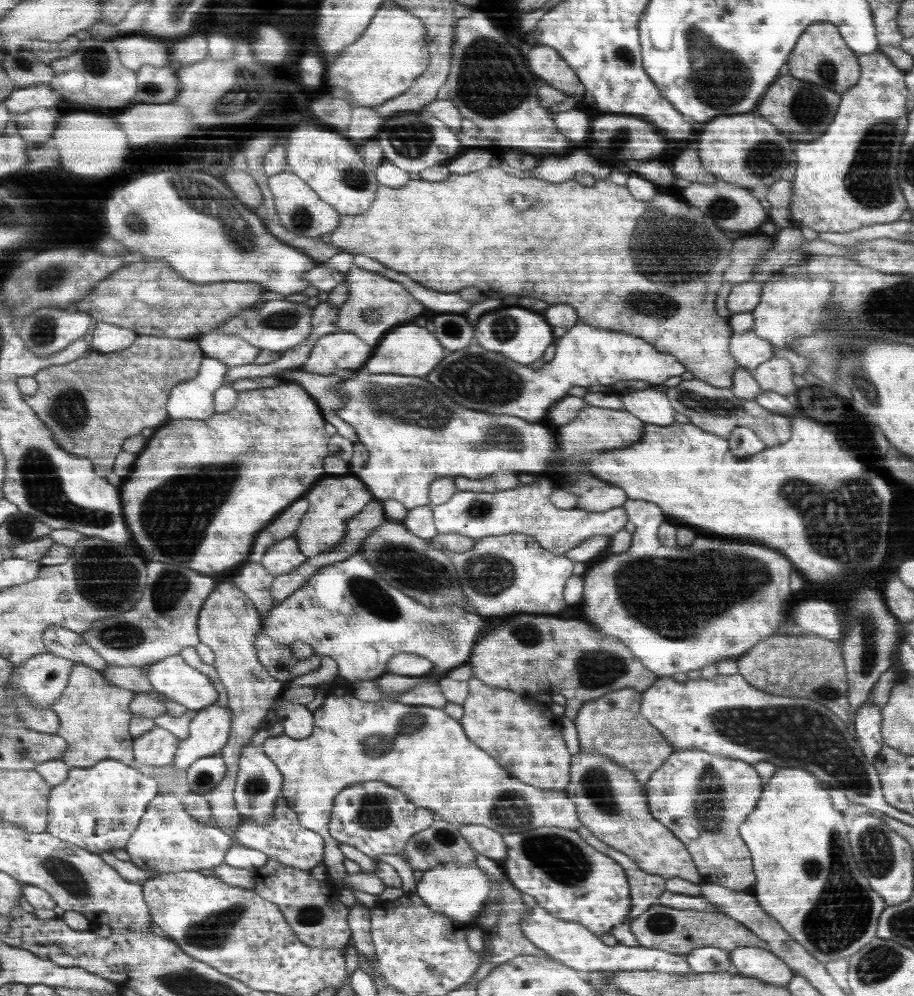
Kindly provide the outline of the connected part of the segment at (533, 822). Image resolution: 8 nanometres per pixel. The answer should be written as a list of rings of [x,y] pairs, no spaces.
[[[353,694],[331,695],[313,712],[313,731],[309,737],[270,736],[263,743],[263,754],[277,764],[284,776],[282,796],[287,800],[288,807],[296,812],[300,824],[308,830],[317,831],[325,839],[323,863],[326,864],[328,877],[332,879],[345,878],[348,874],[338,839],[329,833],[337,794],[368,780],[378,780],[404,792],[415,806],[434,812],[445,822],[487,826],[503,836],[546,827],[578,830],[581,825],[576,803],[566,792],[538,789],[513,778],[488,752],[476,746],[468,738],[461,722],[450,718],[443,708],[407,705],[387,699],[364,702]]]

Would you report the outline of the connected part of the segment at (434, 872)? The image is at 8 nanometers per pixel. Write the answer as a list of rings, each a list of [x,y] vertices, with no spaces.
[[[476,862],[470,864],[444,864],[434,866],[424,872],[422,880],[417,882],[416,894],[424,900],[426,906],[436,914],[459,920],[463,923],[473,923],[477,920],[486,899],[492,890],[489,882],[490,875],[482,870]]]

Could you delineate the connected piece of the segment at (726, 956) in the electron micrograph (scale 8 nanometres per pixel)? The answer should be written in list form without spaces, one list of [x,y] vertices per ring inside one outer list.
[[[702,946],[686,955],[694,973],[706,974],[732,971],[733,962],[730,961],[730,951],[721,947]]]

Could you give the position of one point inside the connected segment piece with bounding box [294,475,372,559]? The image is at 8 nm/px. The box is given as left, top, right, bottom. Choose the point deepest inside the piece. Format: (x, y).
(333, 502)

